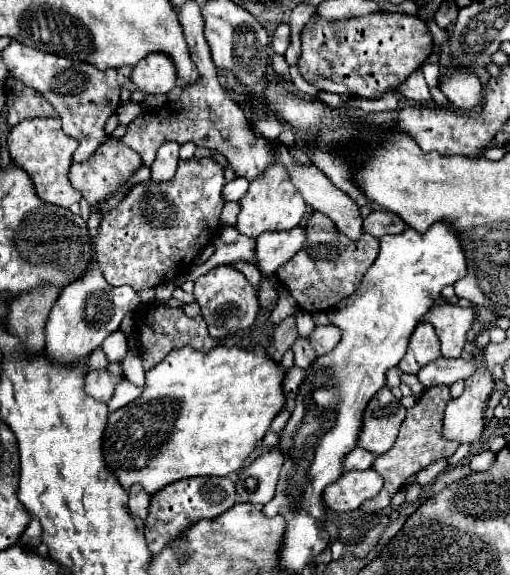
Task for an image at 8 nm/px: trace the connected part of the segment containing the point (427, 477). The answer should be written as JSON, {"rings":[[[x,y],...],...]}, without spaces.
{"rings":[[[440,459],[440,461],[436,461],[436,463],[432,463],[432,465],[428,465],[424,471],[420,471],[418,475],[414,475],[407,479],[406,485],[411,485],[413,483],[418,483],[418,485],[428,485],[428,483],[432,483],[434,479],[436,479],[436,475],[438,473],[442,473],[446,469],[446,461],[444,459]]]}

